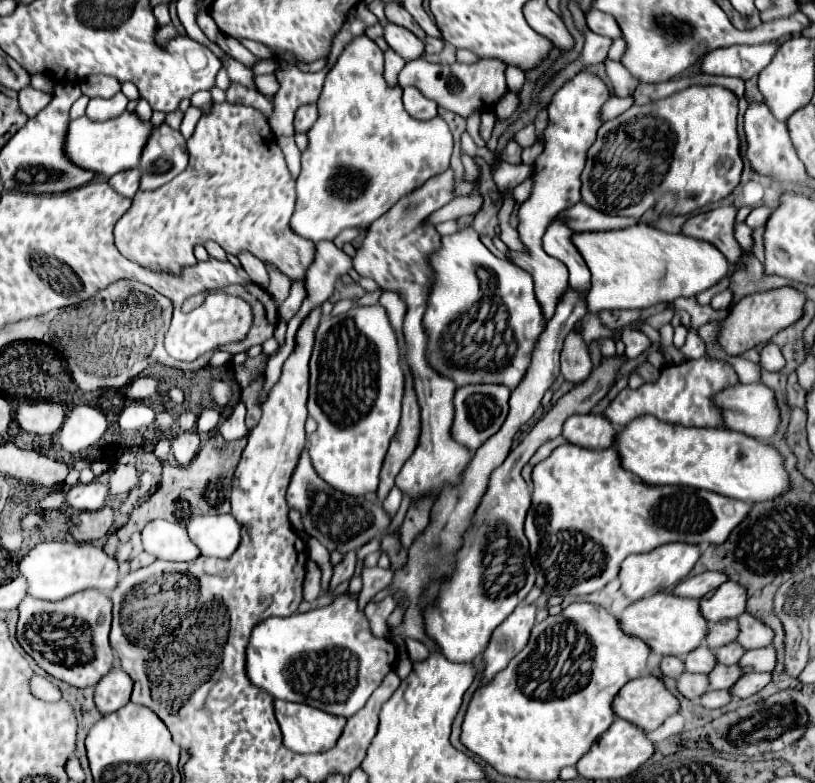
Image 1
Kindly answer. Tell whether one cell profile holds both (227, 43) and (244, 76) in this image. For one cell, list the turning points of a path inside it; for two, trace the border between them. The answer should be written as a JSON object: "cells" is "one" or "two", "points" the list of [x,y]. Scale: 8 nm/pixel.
{"cells":"two","points":[[226,55],[229,55],[233,60],[236,60],[237,62],[240,62],[241,64],[250,67]]}

